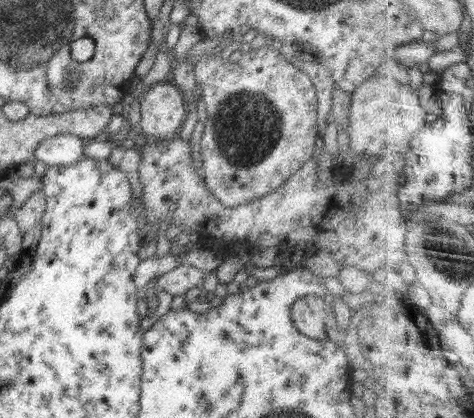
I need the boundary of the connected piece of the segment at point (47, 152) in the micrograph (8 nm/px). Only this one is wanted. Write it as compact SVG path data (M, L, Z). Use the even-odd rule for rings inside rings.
M57 135L41 141L35 149L36 160L48 165L70 165L85 159L83 146L87 140L77 135Z

